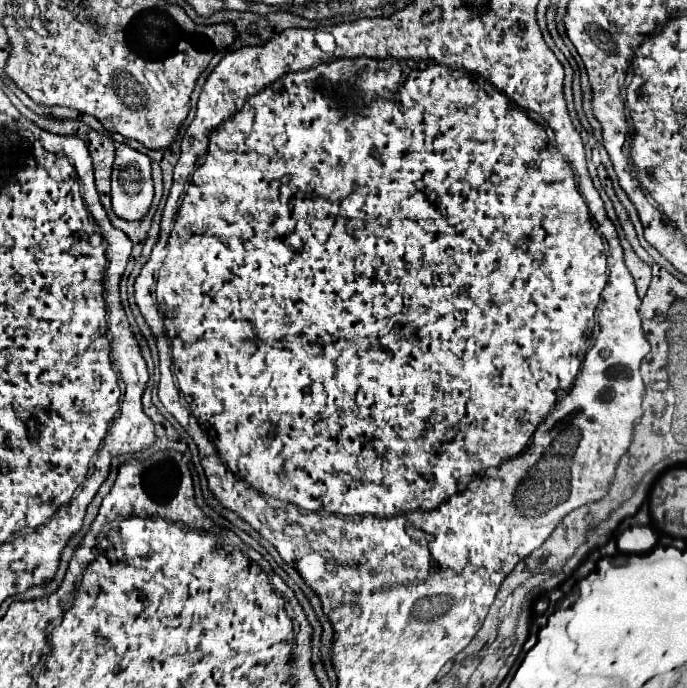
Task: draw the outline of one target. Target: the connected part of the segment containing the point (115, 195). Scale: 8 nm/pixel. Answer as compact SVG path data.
M125 144L117 146L111 176L113 212L123 220L135 222L149 212L151 200L153 200L151 160Z

